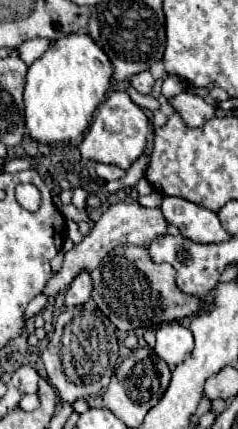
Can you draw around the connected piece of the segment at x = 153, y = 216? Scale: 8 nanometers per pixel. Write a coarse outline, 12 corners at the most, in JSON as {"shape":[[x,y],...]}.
{"shape":[[111,205],[65,253],[43,295],[55,297],[117,245],[165,235],[161,209]]}

